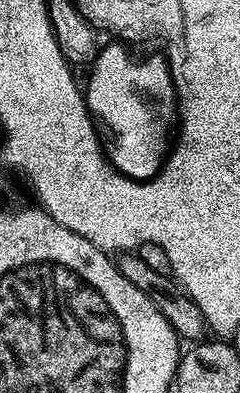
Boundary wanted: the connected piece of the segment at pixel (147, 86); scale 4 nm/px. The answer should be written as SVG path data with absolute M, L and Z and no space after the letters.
M113 41L113 44L103 48L99 55L94 56L94 63L89 75L89 81L84 86L84 101L96 125L100 142L108 161L119 173L125 174L135 181L151 180L163 168L169 155L167 135L169 127L177 117L177 89L173 87L171 73L163 61L139 61L133 57L124 44Z

